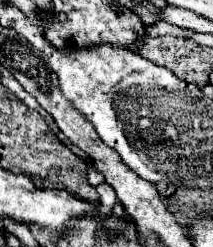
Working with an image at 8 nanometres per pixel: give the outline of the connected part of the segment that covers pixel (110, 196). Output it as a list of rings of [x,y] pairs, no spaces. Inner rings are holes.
[[[99,184],[95,190],[97,190],[99,198],[101,198],[101,202],[99,202],[99,210],[105,212],[105,214],[111,214],[111,208],[113,208],[115,202],[117,202],[115,190],[113,190],[109,184]]]

